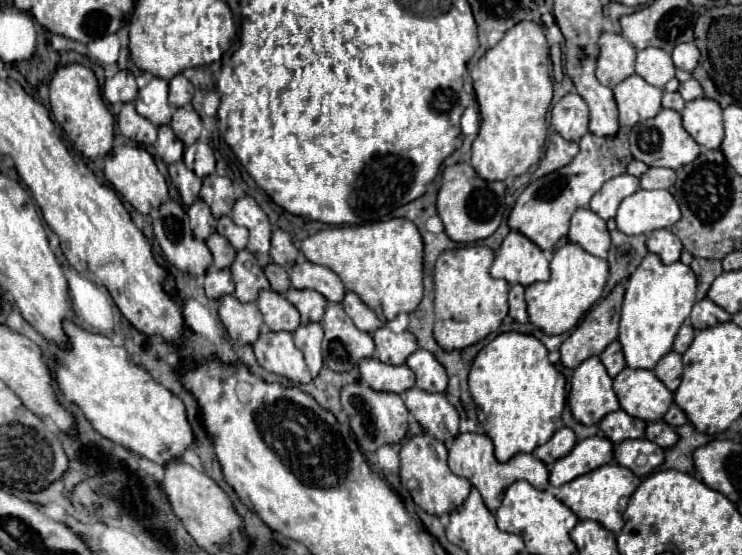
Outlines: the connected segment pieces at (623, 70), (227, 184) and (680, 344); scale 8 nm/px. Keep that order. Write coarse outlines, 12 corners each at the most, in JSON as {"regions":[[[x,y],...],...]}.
{"regions":[[[602,33],[596,77],[612,89],[634,73],[636,49]],[[220,175],[202,181],[200,199],[220,219],[230,215],[236,197],[232,181]],[[688,323],[680,327],[674,351],[684,353],[696,331]]]}

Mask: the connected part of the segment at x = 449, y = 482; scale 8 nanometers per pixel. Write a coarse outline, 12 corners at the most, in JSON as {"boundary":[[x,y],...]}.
{"boundary":[[430,433],[400,451],[400,479],[422,511],[456,511],[472,489]]}

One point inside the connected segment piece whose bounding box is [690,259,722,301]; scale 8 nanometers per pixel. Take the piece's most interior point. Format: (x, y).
(706, 270)

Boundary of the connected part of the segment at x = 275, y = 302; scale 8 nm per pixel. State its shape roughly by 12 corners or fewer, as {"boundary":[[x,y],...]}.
{"boundary":[[276,291],[258,295],[270,331],[296,331],[298,309]]}

